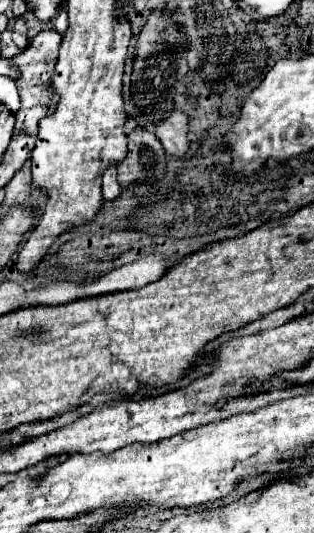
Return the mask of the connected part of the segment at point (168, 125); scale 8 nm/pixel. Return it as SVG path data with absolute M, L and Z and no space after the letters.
M175 109L169 111L169 115L165 119L161 119L161 123L157 123L155 135L163 143L163 147L169 155L183 157L189 147L187 115L181 111L175 111Z

